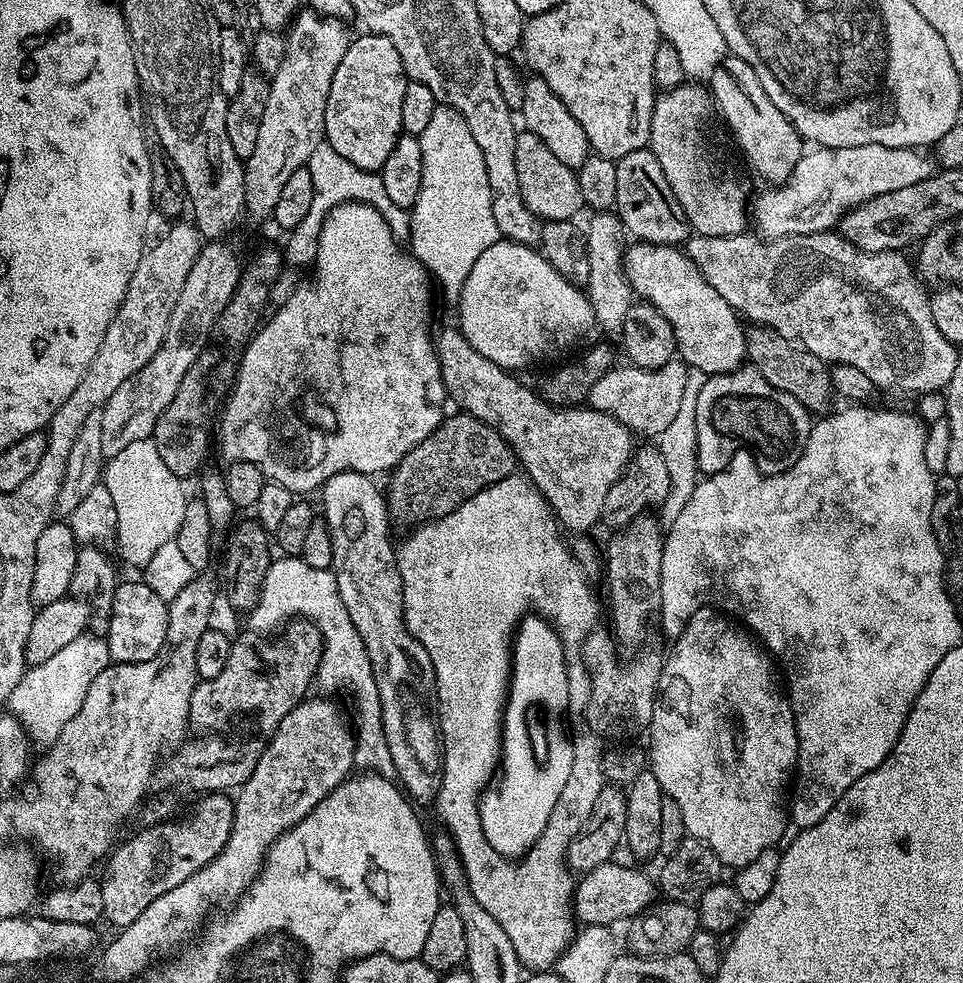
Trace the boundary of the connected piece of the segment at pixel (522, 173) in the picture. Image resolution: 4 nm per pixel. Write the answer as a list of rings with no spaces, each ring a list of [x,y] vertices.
[[[527,130],[516,133],[514,142],[514,166],[518,166],[518,190],[522,190],[522,202],[529,210],[539,216],[541,221],[570,220],[579,217],[584,208],[582,190],[578,190],[576,169],[565,166],[549,150],[538,134]]]

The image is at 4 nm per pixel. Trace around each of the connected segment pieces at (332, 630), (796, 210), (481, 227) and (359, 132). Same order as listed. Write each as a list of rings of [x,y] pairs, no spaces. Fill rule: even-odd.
[[[280,558],[266,570],[266,578],[260,587],[258,607],[251,617],[251,627],[260,634],[272,634],[285,622],[293,618],[307,618],[320,629],[324,649],[320,655],[320,666],[316,669],[315,683],[321,684],[328,692],[340,690],[340,680],[356,680],[356,676],[368,676],[370,662],[350,614],[342,606],[338,594],[338,582],[331,570],[323,572],[306,566],[299,558]],[[284,620],[284,621],[283,621]],[[281,623],[281,624],[280,624]],[[280,624],[280,625],[279,625]]]
[[[812,146],[809,149],[801,155],[785,184],[765,187],[757,200],[755,197],[754,228],[756,224],[755,231],[764,240],[833,231],[840,217],[862,206],[862,202],[870,202],[878,194],[890,194],[893,190],[926,182],[934,173],[933,157],[914,148]]]
[[[437,106],[434,118],[426,125],[426,130],[418,137],[422,146],[422,186],[418,190],[418,198],[410,210],[412,216],[412,245],[410,251],[437,285],[444,287],[446,295],[452,302],[459,301],[460,291],[466,282],[466,274],[470,274],[474,262],[482,255],[482,250],[489,248],[495,240],[501,239],[498,226],[494,222],[494,206],[490,194],[490,181],[486,178],[486,162],[482,158],[482,150],[478,150],[478,142],[474,142],[474,134],[470,134],[470,126],[453,108]]]
[[[363,35],[349,43],[342,62],[338,62],[338,70],[334,70],[334,82],[330,82],[330,94],[326,98],[324,139],[342,158],[354,162],[354,166],[367,172],[379,172],[386,158],[390,158],[394,142],[402,135],[402,98],[409,79],[404,75],[402,58],[388,36]]]

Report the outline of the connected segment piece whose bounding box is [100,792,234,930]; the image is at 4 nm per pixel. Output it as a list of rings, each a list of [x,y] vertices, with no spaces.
[[[210,792],[199,797],[200,801],[192,808],[192,813],[189,814],[185,820],[181,818],[173,819],[171,822],[156,822],[146,828],[137,836],[132,837],[126,841],[125,844],[117,843],[114,851],[107,857],[106,865],[108,869],[105,870],[104,876],[100,880],[100,889],[102,890],[102,910],[104,911],[103,919],[109,920],[113,924],[113,929],[119,930],[130,926],[130,922],[134,922],[134,918],[138,918],[138,914],[142,914],[142,910],[146,910],[146,906],[150,906],[150,902],[154,902],[154,898],[162,898],[162,894],[166,894],[170,890],[174,890],[174,886],[182,886],[182,882],[186,882],[186,878],[190,878],[198,870],[202,870],[202,866],[206,866],[216,857],[218,853],[226,846],[226,842],[230,838],[230,830],[234,826],[234,800],[231,795],[222,792]]]

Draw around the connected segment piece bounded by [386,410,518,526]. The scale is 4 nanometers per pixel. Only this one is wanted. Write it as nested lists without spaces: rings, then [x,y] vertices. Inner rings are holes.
[[[463,410],[455,414],[457,416],[445,415],[443,422],[418,446],[414,446],[414,450],[407,452],[402,462],[398,462],[392,469],[392,481],[389,482],[388,488],[386,484],[386,499],[388,514],[393,521],[405,520],[408,526],[416,526],[421,522],[436,520],[462,506],[462,502],[466,502],[474,494],[502,482],[517,471],[516,453],[495,430]]]

